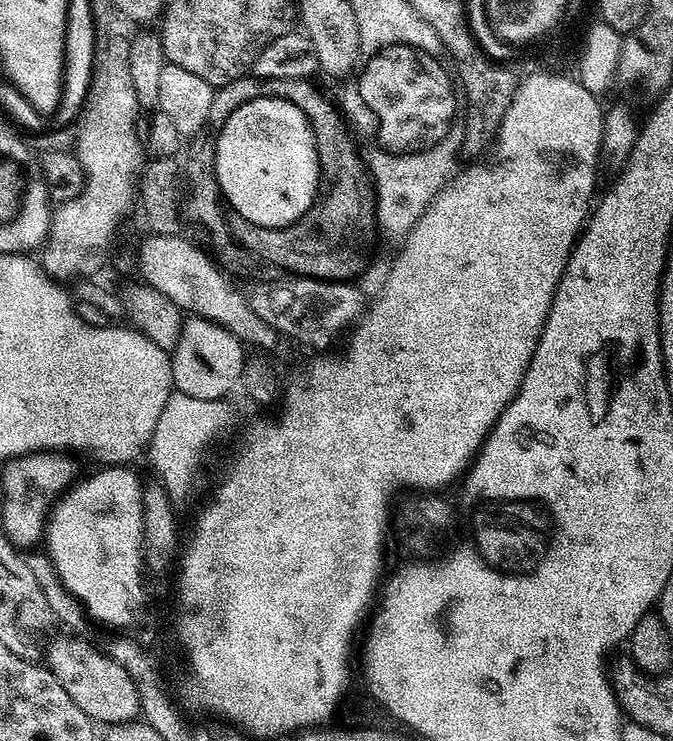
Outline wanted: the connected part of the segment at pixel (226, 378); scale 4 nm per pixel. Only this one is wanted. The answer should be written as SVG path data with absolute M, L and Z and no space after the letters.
M189 315L185 319L179 341L170 353L175 391L190 394L190 398L225 399L229 395L227 392L236 383L241 383L246 363L244 352L245 345L234 334L230 334L230 330L218 326L212 320Z

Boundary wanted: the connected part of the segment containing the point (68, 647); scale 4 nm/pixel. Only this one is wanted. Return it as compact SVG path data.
M54 640L47 647L46 664L62 682L62 690L78 702L78 710L85 712L97 725L129 724L140 716L137 687L122 666L101 649L100 652L84 640Z

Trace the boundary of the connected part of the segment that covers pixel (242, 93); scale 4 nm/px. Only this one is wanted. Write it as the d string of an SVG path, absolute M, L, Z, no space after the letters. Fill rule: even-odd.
M249 74L242 78L228 82L226 86L213 91L210 111L207 114L208 120L202 124L201 129L196 130L187 139L184 148L184 160L182 159L182 176L184 179L184 201L182 210L185 223L190 226L190 233L196 236L225 236L230 232L223 199L220 195L220 183L217 181L216 172L216 150L217 138L220 136L221 128L230 114L245 105L248 101L256 101L258 98L278 98L279 100L290 101L290 92L284 92L284 79L270 79ZM196 235L196 236L195 236Z

